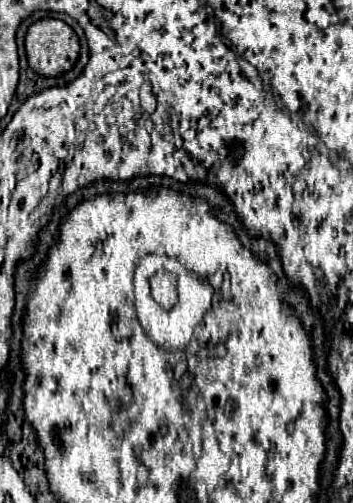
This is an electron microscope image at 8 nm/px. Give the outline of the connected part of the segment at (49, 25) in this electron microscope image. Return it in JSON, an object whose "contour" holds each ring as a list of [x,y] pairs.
{"contour":[[[57,18],[33,22],[25,36],[29,66],[43,76],[67,72],[79,58],[79,40],[69,24]]]}

